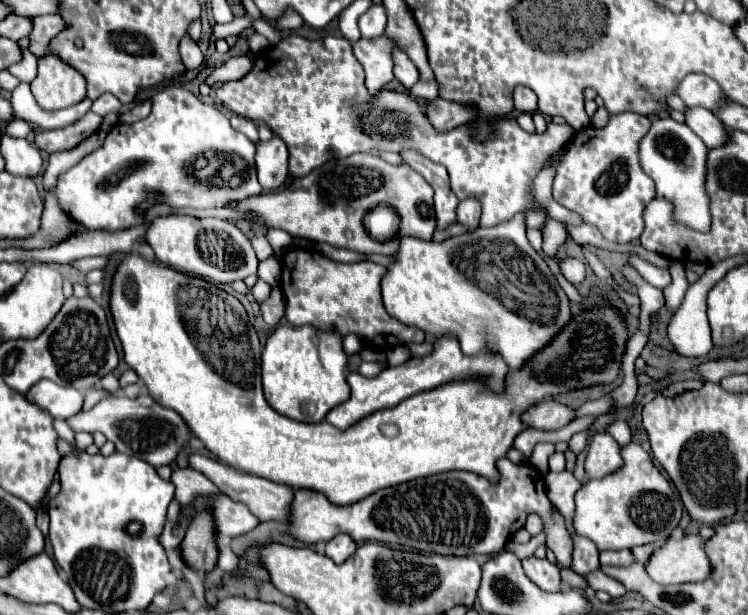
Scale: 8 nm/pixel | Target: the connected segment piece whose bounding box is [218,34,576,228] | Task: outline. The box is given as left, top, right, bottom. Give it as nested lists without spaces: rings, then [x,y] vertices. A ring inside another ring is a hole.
[[[290,34],[288,38],[280,40],[276,46],[270,46],[268,50],[254,56],[254,68],[240,80],[224,82],[218,88],[218,98],[230,106],[238,116],[250,118],[250,120],[262,120],[276,136],[280,136],[290,152],[290,172],[292,176],[300,178],[314,168],[320,168],[328,160],[348,158],[356,152],[402,152],[402,150],[420,150],[426,158],[430,158],[436,164],[446,166],[450,176],[452,192],[456,192],[458,200],[476,198],[482,206],[480,226],[496,226],[502,222],[512,220],[516,214],[524,212],[526,208],[532,208],[532,180],[542,170],[542,164],[552,156],[556,150],[562,148],[562,144],[568,144],[576,130],[570,124],[548,124],[546,134],[528,134],[524,132],[516,120],[504,118],[502,122],[492,122],[496,126],[496,132],[490,140],[478,144],[470,138],[470,130],[466,126],[458,126],[446,134],[436,134],[432,126],[428,124],[424,112],[420,106],[404,92],[388,92],[382,90],[374,98],[368,96],[368,90],[364,88],[364,68],[356,60],[352,46],[346,44],[342,36],[326,36],[316,40],[302,38],[298,34]]]

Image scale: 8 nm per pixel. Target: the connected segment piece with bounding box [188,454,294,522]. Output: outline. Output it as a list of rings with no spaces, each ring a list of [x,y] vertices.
[[[190,454],[188,456],[188,466],[194,468],[194,470],[198,470],[198,472],[202,472],[204,476],[208,476],[218,486],[218,490],[222,494],[230,496],[232,500],[244,502],[258,520],[280,520],[280,522],[286,522],[286,518],[288,518],[288,506],[292,502],[292,492],[294,492],[290,486],[272,482],[268,478],[260,478],[260,476],[238,472],[238,470],[234,470],[230,466],[224,466],[218,460],[214,460],[210,456],[204,456],[204,454]]]

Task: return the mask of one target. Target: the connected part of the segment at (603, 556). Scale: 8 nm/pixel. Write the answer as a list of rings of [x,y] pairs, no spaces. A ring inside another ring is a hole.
[[[632,550],[600,552],[600,564],[612,564],[612,566],[630,566],[630,564],[634,564],[634,554],[632,554]]]

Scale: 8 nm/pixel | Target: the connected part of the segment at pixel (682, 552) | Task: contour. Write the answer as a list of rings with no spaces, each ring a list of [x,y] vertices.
[[[700,534],[670,538],[650,556],[646,564],[648,576],[664,586],[708,580],[714,566],[704,550],[704,544],[706,540]]]

